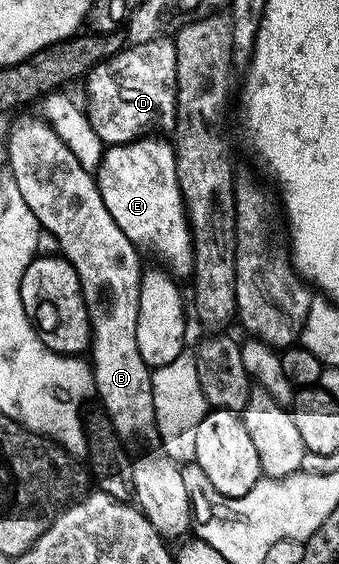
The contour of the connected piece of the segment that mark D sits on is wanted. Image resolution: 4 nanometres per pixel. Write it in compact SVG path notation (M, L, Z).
M160 36L157 40L125 46L118 54L106 58L106 62L98 62L87 74L86 111L90 126L94 126L106 146L128 144L153 130L171 133L176 127L177 78L175 39Z

